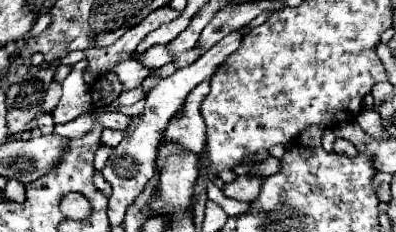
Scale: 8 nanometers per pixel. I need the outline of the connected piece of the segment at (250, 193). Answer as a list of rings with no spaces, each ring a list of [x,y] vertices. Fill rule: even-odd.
[[[251,175],[237,177],[235,181],[223,185],[223,193],[229,199],[237,199],[237,201],[251,203],[259,195],[261,183],[263,183],[263,177],[251,177]]]

